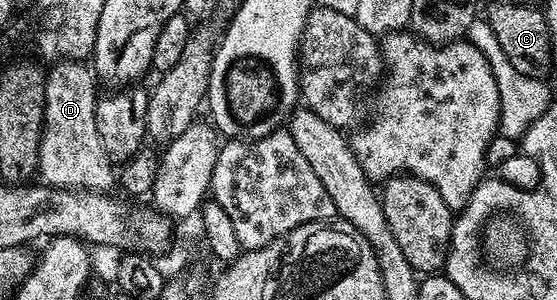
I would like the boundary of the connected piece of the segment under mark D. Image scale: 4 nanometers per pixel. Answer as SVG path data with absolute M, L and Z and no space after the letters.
M59 60L54 63L55 66L52 70L46 71L47 87L45 88L45 106L44 106L44 124L43 124L43 138L40 140L39 150L39 166L38 166L38 177L42 179L48 186L56 186L59 190L77 190L80 192L107 192L110 191L110 186L113 187L117 182L117 174L113 169L113 163L111 158L105 152L103 147L103 141L101 136L97 132L97 120L95 119L95 109L99 103L101 97L100 91L95 91L97 87L97 75L90 65L84 64L79 60Z

